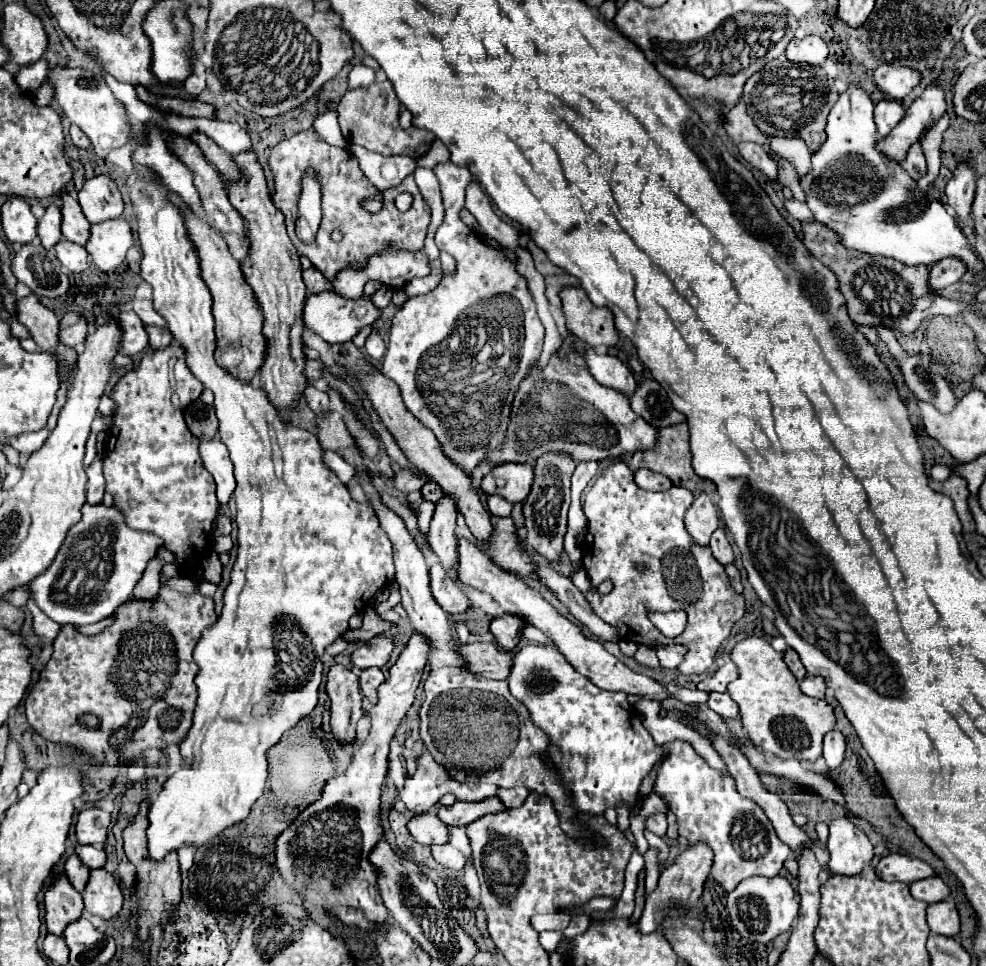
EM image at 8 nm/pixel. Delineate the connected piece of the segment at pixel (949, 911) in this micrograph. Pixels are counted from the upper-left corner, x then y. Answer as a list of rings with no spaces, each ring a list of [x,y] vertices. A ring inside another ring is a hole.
[[[944,900],[928,906],[928,926],[934,934],[956,936],[960,934],[960,914],[954,900]]]

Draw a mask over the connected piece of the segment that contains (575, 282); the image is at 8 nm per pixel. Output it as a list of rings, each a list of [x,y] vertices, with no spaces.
[[[562,274],[562,276],[548,276],[546,278],[546,298],[554,308],[560,308],[560,290],[566,286],[580,286],[580,280],[570,276],[570,274]]]

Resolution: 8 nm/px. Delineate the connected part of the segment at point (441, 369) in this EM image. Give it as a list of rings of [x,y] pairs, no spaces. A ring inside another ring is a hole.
[[[452,162],[438,164],[434,174],[438,176],[446,210],[444,222],[438,226],[434,240],[440,250],[448,252],[456,260],[456,274],[446,274],[432,292],[408,298],[400,306],[392,318],[382,372],[400,386],[406,408],[434,432],[442,452],[454,460],[466,476],[472,476],[474,468],[486,462],[488,452],[496,452],[506,440],[512,400],[520,382],[538,362],[544,342],[544,326],[536,314],[524,276],[516,272],[514,264],[502,250],[484,244],[484,240],[458,216],[464,208],[464,190],[466,184],[472,182],[472,174]]]

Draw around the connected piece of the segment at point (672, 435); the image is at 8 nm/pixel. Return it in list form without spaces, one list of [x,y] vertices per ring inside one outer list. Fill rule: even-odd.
[[[686,422],[668,426],[668,428],[660,428],[656,446],[654,446],[652,450],[646,450],[646,452],[636,452],[626,464],[628,464],[632,470],[650,468],[652,472],[658,472],[658,474],[668,476],[676,486],[690,486],[694,492],[712,492],[712,490],[714,490],[714,484],[698,478],[696,472],[694,472],[694,468],[692,468],[690,432],[688,432],[688,424],[686,424]]]

